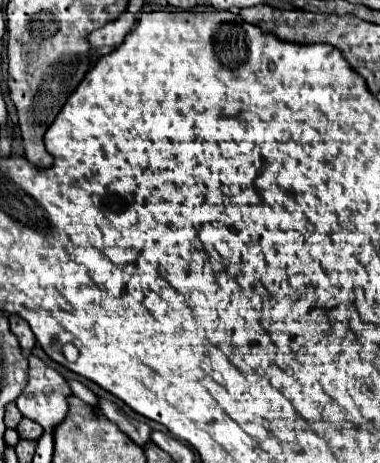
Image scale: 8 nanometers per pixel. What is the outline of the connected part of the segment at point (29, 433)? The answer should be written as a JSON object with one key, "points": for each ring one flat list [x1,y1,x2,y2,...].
{"points":[[21,419,17,425,17,431,19,431,21,439,39,439,43,433,43,427,31,419]]}

